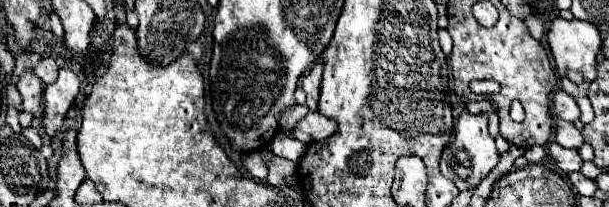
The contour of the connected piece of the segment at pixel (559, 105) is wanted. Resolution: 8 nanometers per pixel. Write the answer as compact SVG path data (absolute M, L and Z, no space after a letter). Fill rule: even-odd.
M556 90L556 92L554 92L552 106L554 106L556 116L562 118L562 120L574 122L576 118L580 118L580 108L578 108L576 100L574 100L570 94L566 94L564 90Z

